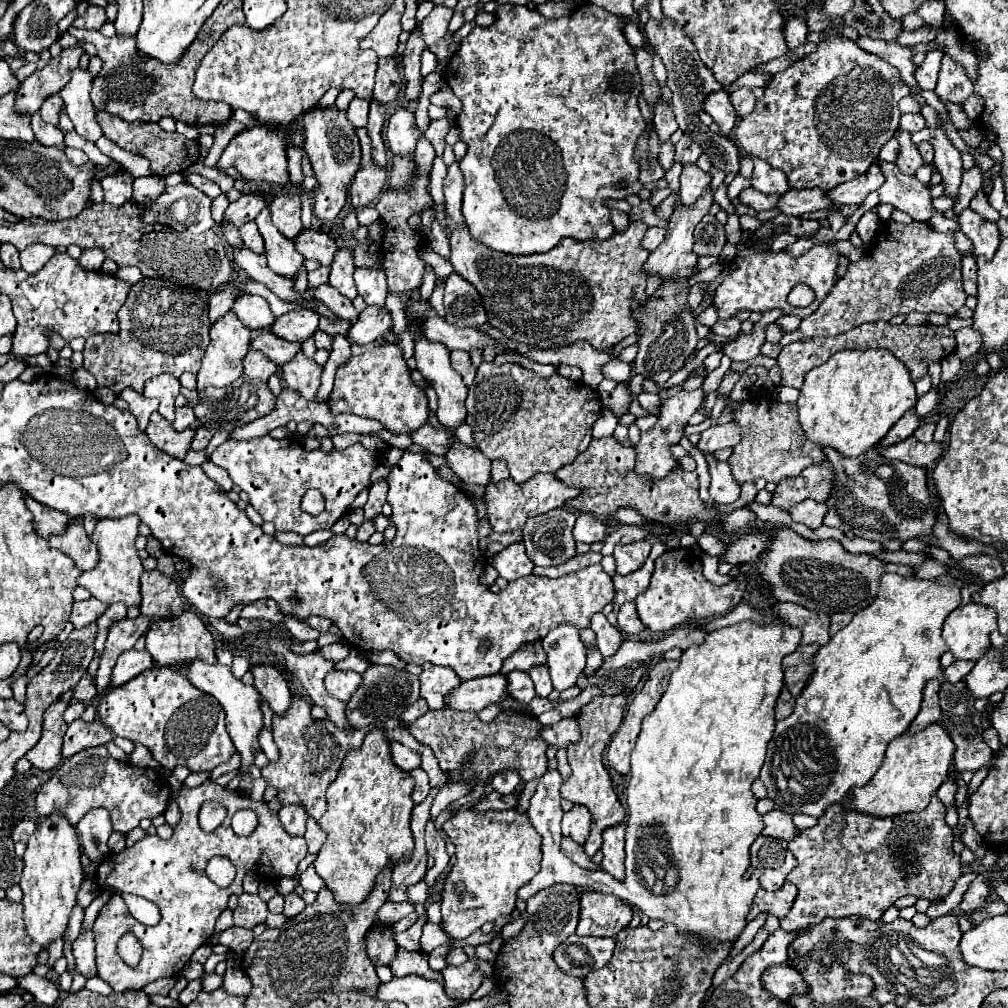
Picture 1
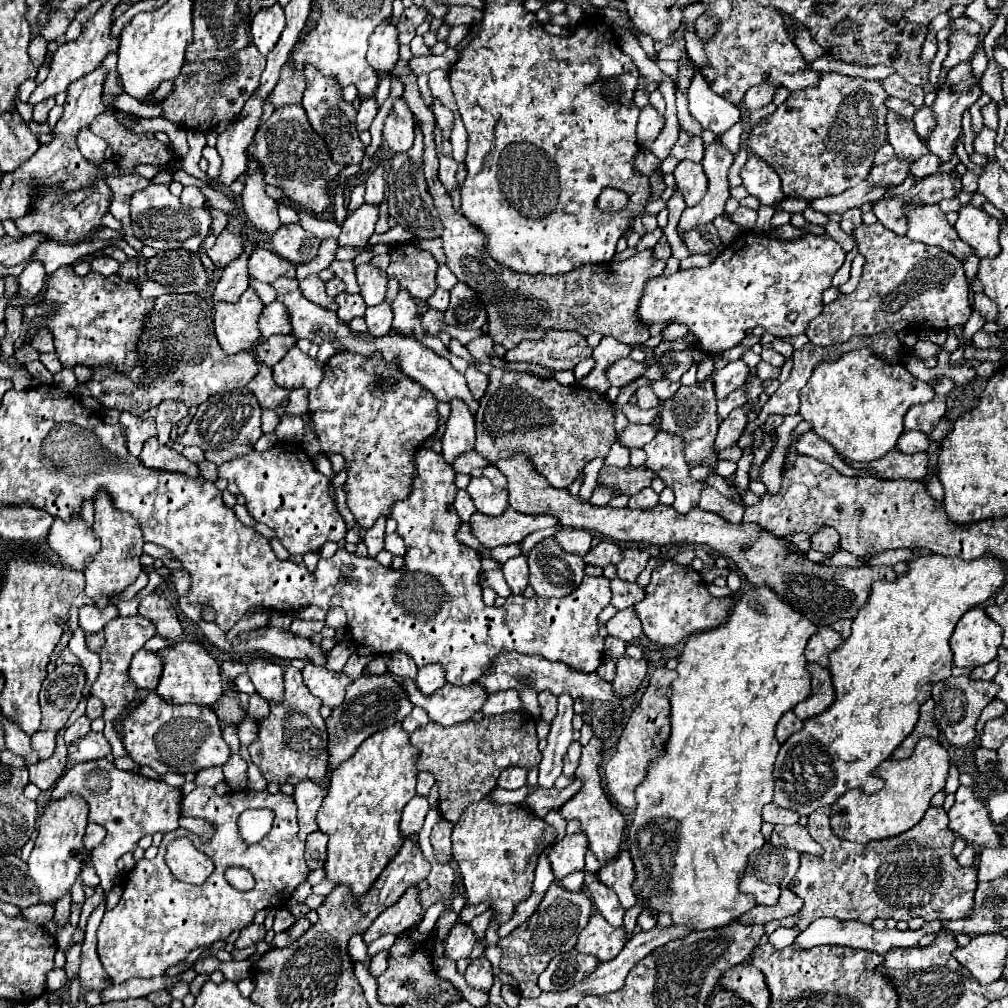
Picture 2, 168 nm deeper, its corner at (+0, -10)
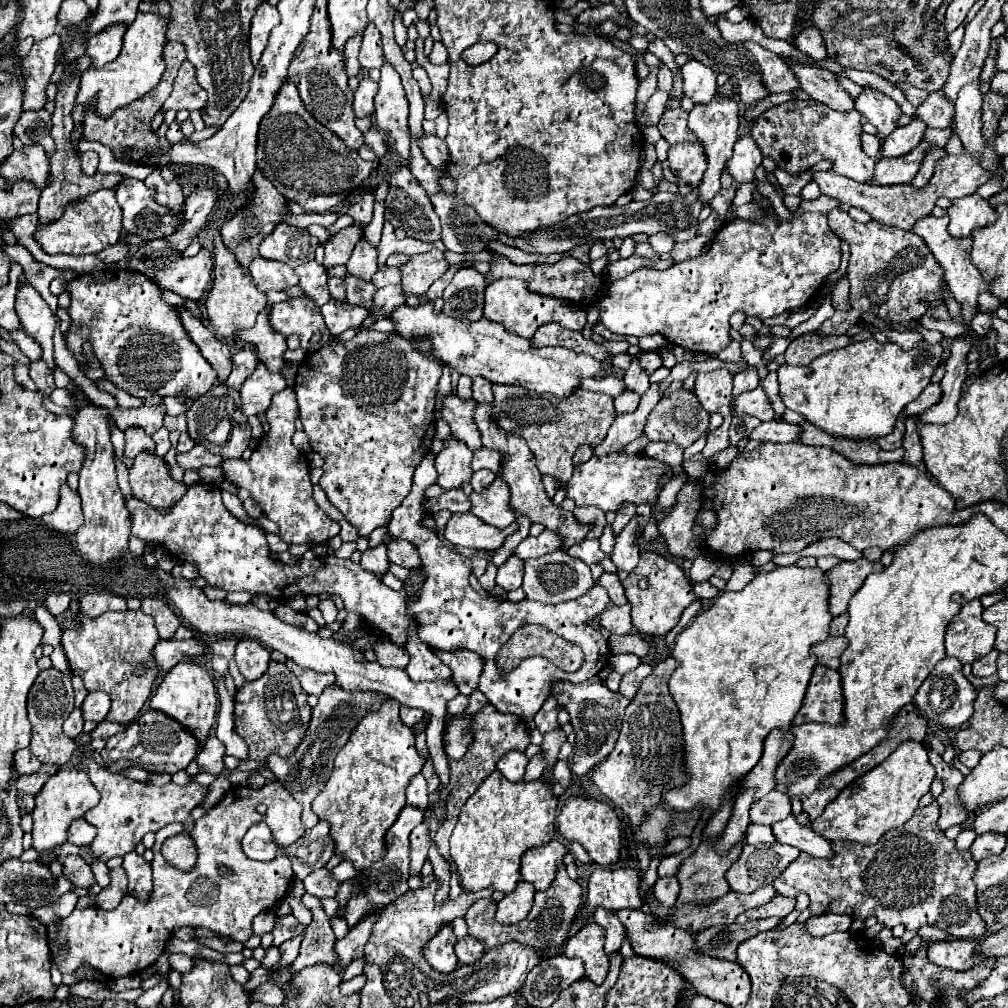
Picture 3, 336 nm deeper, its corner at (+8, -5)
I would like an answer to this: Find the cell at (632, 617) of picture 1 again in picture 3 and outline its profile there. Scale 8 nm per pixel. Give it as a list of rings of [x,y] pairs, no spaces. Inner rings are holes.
[[[630,603],[622,607],[610,607],[600,615],[600,625],[612,633],[630,633],[632,631],[632,619],[630,619]]]

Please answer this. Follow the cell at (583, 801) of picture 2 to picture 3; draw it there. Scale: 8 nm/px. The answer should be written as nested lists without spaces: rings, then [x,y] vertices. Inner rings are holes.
[[[582,795],[570,797],[564,803],[564,807],[560,809],[558,831],[562,833],[564,839],[580,843],[588,851],[588,855],[592,857],[592,861],[598,863],[598,865],[616,863],[618,857],[620,857],[620,847],[622,847],[620,819],[616,815],[616,811],[608,803],[604,803],[604,801],[596,801],[596,799],[582,797]]]

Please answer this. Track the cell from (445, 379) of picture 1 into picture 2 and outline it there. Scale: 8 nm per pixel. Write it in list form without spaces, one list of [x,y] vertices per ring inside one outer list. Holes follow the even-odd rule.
[[[462,400],[450,402],[450,416],[446,422],[446,432],[442,436],[442,456],[452,464],[452,456],[468,452],[474,448],[474,416]]]

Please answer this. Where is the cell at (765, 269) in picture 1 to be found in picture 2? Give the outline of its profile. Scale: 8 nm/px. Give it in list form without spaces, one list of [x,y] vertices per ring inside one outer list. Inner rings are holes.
[[[744,234],[738,236],[732,246],[726,246],[722,256],[718,256],[708,268],[694,268],[694,270],[678,270],[670,278],[652,278],[646,284],[644,296],[640,300],[640,320],[652,326],[656,322],[684,322],[690,326],[690,332],[698,336],[698,348],[704,352],[722,352],[734,348],[744,336],[746,330],[762,326],[774,336],[796,336],[804,334],[808,324],[822,312],[822,292],[830,288],[834,274],[844,264],[846,252],[840,244],[828,236],[814,236],[808,234],[806,238],[798,238],[792,242],[776,240],[762,234]],[[788,312],[798,312],[798,320],[786,320]]]

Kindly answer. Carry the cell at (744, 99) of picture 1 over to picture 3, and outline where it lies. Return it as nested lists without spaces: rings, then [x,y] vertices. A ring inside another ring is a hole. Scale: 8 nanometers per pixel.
[[[752,41],[744,45],[748,47],[748,51],[752,51],[752,55],[756,55],[762,75],[764,75],[764,85],[768,87],[768,91],[782,93],[782,91],[798,89],[798,79],[794,71],[778,55],[762,49],[758,43],[752,43]]]

